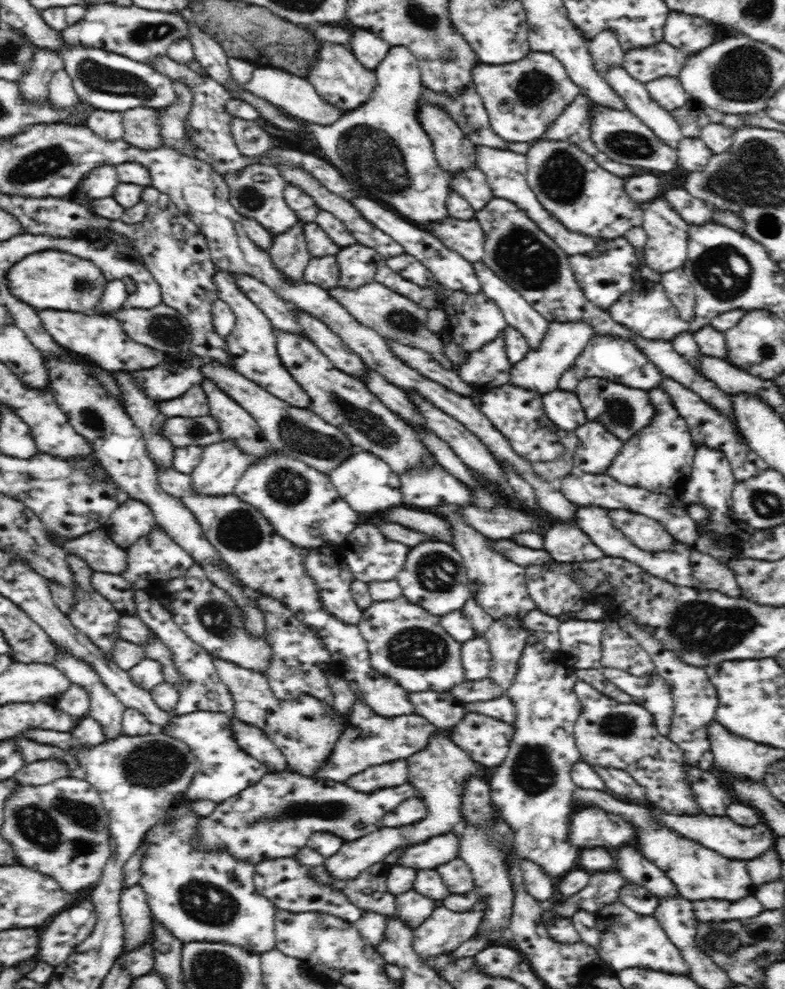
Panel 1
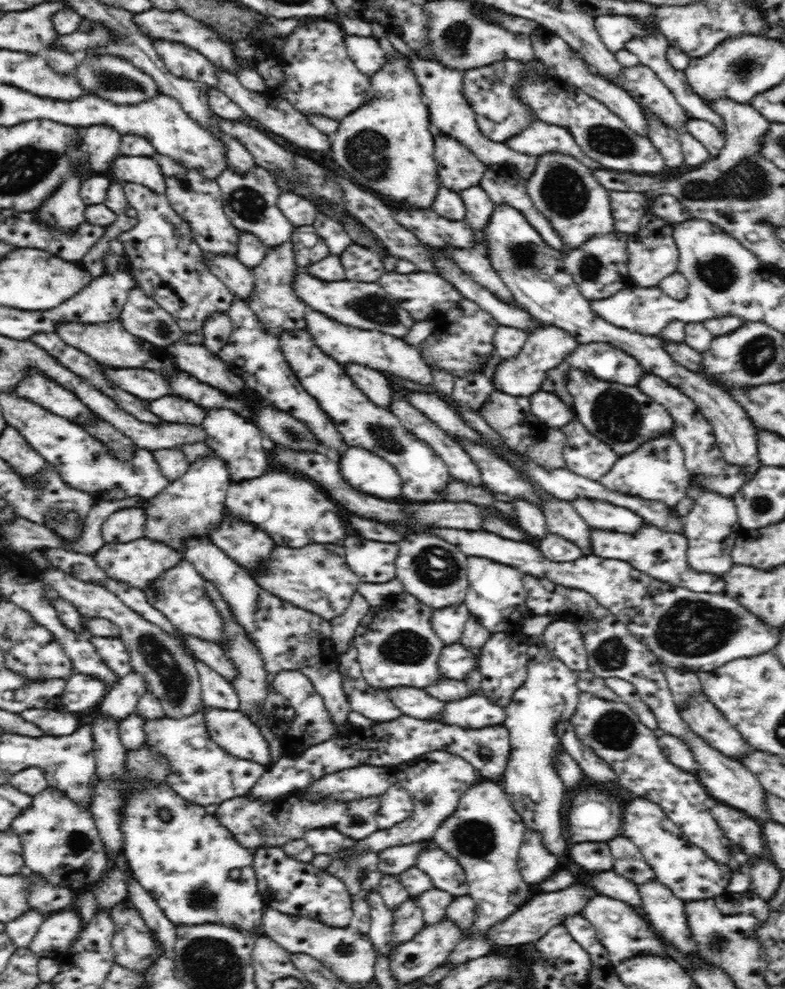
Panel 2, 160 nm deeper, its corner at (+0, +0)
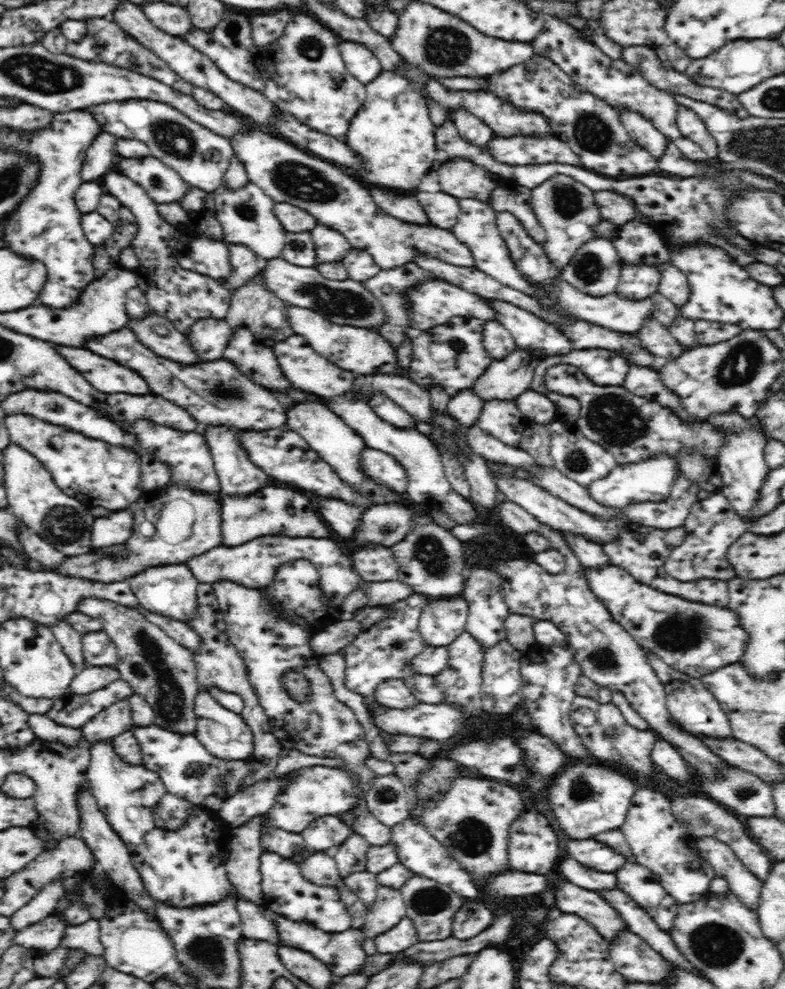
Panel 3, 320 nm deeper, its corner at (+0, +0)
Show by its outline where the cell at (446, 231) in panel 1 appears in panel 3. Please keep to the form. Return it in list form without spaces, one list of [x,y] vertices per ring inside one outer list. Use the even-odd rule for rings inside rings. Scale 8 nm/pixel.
[[[368,188],[372,192],[372,198],[376,204],[394,218],[421,225],[432,225],[424,209],[412,196],[406,194],[394,194],[384,188]]]

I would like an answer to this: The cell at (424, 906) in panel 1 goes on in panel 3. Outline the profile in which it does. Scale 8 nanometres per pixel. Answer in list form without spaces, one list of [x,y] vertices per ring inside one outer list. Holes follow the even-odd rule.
[[[404,916],[394,928],[377,935],[373,941],[378,953],[390,954],[405,951],[419,940],[414,923]]]

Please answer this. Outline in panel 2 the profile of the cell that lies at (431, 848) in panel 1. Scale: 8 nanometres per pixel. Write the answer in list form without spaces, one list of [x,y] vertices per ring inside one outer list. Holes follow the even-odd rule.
[[[430,840],[428,842],[396,846],[394,848],[388,848],[388,850],[384,850],[384,852],[378,854],[378,871],[384,875],[397,876],[398,874],[402,874],[402,872],[408,870],[408,868],[416,867],[416,858],[418,858],[418,854],[420,854],[424,848],[428,848],[428,844],[430,844],[430,842],[433,842],[434,844],[434,840]]]

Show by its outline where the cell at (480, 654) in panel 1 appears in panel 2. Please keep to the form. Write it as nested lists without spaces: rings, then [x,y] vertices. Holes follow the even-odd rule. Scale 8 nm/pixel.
[[[462,644],[444,645],[437,660],[438,670],[442,677],[462,681],[472,669],[479,666],[479,658],[480,654],[473,656]]]

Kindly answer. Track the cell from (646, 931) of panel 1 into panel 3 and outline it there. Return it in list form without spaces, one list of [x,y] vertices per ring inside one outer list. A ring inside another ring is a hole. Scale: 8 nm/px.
[[[560,880],[556,882],[554,898],[556,898],[556,908],[568,914],[582,916],[606,942],[615,939],[622,929],[628,929],[618,911],[612,909],[597,891],[580,888],[566,880]]]

